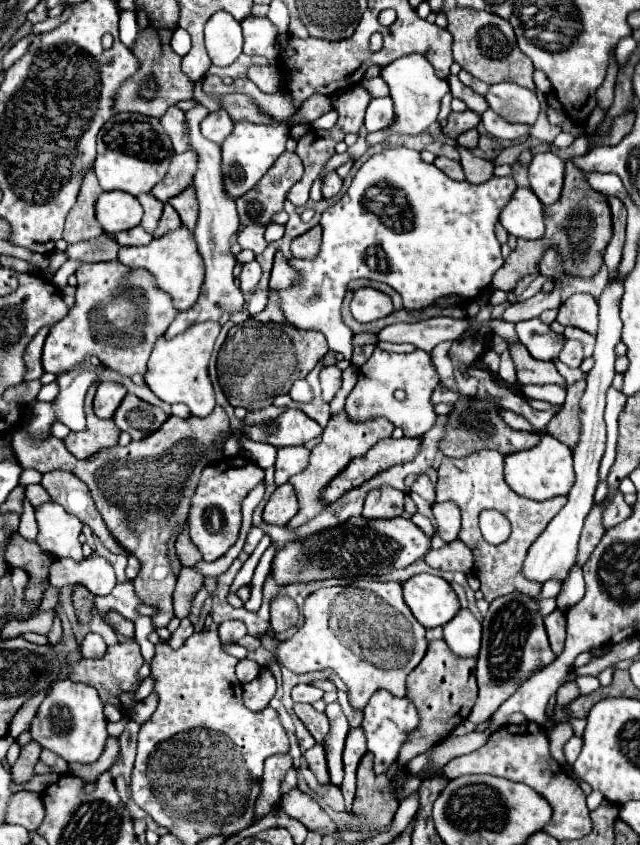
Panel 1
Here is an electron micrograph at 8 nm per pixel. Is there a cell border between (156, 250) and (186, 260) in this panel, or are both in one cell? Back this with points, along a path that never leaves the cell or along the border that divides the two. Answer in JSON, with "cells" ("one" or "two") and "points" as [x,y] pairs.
{"cells":"one","points":[[182,263]]}

